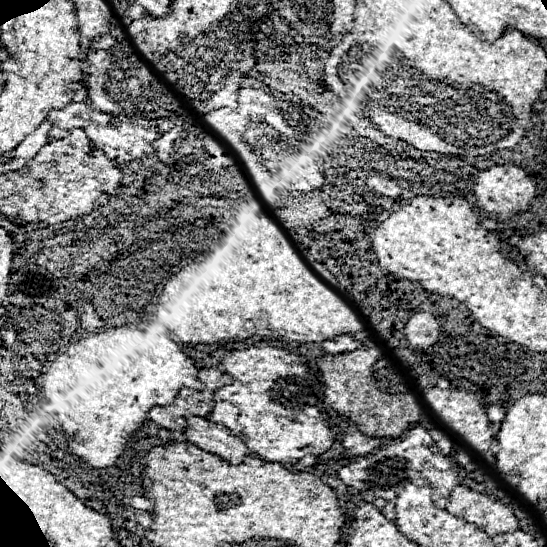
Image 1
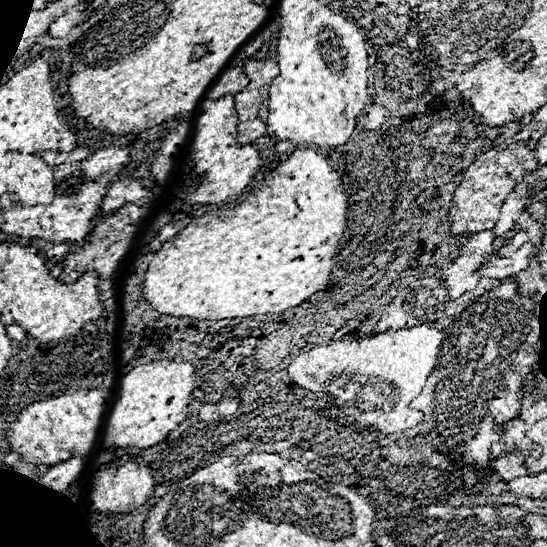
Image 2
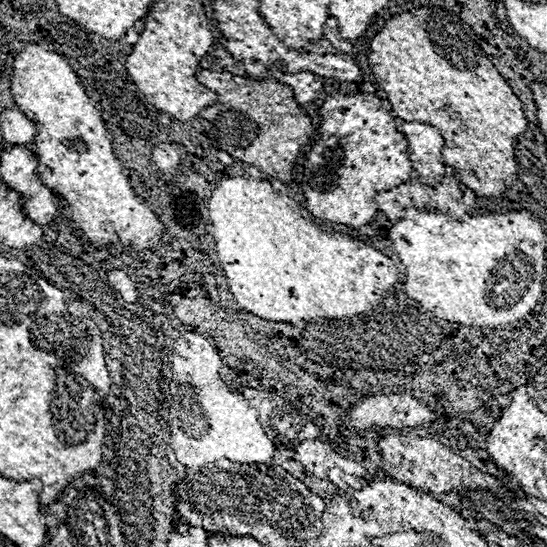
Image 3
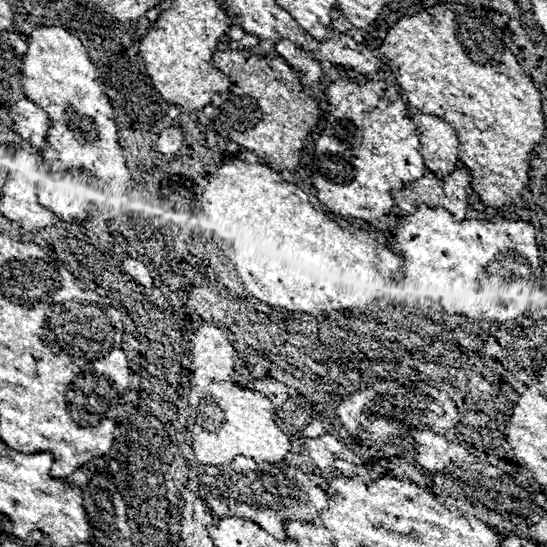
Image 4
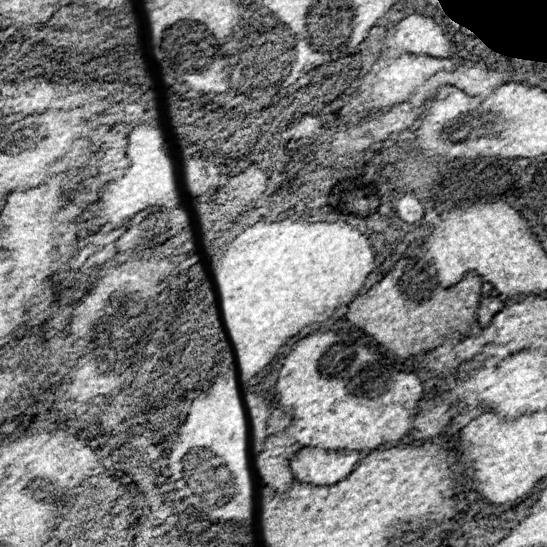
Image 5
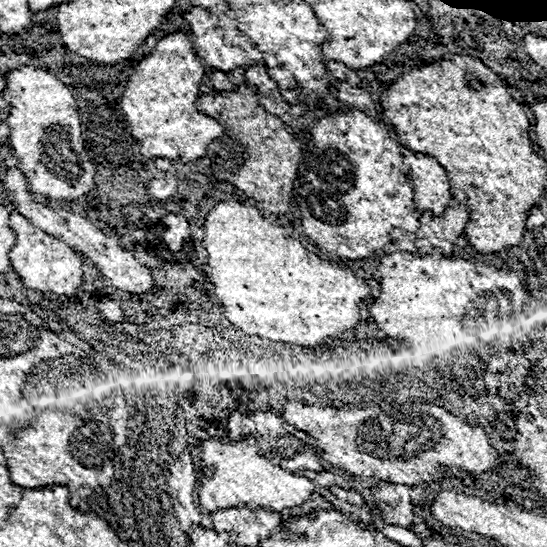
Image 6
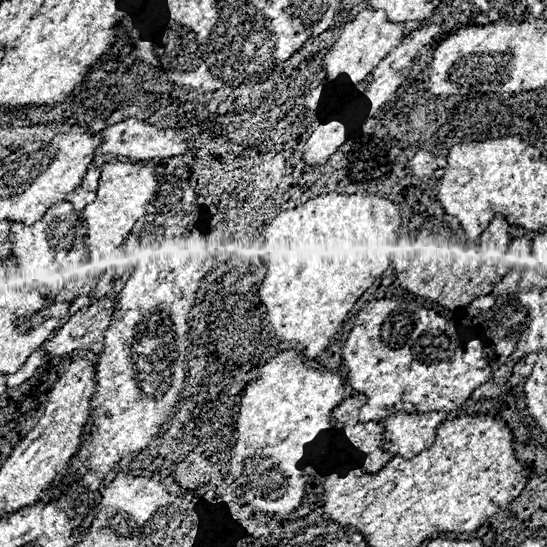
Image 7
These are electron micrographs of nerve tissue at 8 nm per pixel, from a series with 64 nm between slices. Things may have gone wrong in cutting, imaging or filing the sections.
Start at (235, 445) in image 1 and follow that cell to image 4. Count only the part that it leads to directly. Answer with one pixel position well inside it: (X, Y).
(439, 141)

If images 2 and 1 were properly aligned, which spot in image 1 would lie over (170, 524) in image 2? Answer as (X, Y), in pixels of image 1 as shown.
(504, 131)

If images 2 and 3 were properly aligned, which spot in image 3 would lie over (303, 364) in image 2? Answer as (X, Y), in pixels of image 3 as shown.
(193, 342)

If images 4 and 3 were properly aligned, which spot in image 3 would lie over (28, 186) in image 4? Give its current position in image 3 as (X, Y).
(8, 205)

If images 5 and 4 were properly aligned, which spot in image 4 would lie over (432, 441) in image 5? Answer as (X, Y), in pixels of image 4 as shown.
(385, 53)

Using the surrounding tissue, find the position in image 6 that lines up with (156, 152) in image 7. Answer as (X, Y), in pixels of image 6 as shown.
(192, 456)

